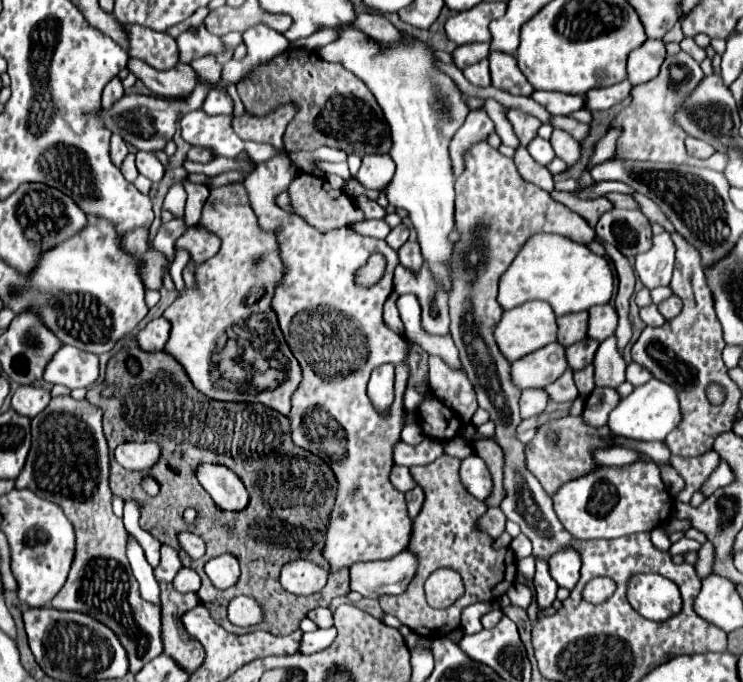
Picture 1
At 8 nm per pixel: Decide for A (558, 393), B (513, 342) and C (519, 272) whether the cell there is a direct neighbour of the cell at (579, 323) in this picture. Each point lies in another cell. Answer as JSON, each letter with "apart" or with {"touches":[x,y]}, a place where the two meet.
{"A":"apart","B":{"touches":[557,328]},"C":{"touches":[572,312]}}

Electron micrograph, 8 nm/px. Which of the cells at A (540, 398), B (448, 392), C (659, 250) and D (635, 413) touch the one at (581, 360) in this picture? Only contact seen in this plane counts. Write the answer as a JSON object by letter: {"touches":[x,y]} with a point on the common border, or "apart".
{"A":"apart","B":"apart","C":"apart","D":"apart"}

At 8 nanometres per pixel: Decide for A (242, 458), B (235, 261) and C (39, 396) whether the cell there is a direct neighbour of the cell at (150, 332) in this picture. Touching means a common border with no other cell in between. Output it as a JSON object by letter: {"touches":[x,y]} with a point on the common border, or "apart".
{"A":{"touches":[146,350]},"B":{"touches":[170,330]},"C":"apart"}

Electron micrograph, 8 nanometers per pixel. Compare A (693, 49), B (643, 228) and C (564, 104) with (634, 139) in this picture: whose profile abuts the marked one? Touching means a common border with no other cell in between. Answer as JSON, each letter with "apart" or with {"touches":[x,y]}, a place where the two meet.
{"A":{"touches":[690,56]},"B":"apart","C":"apart"}

